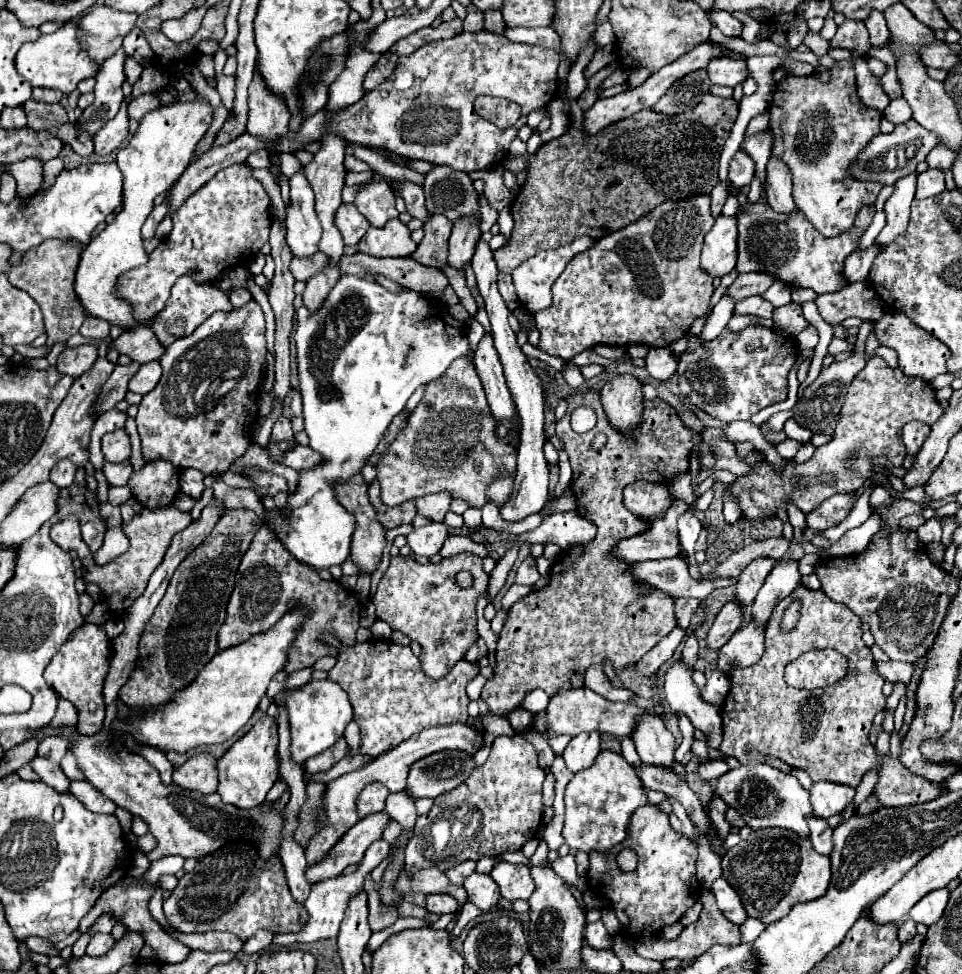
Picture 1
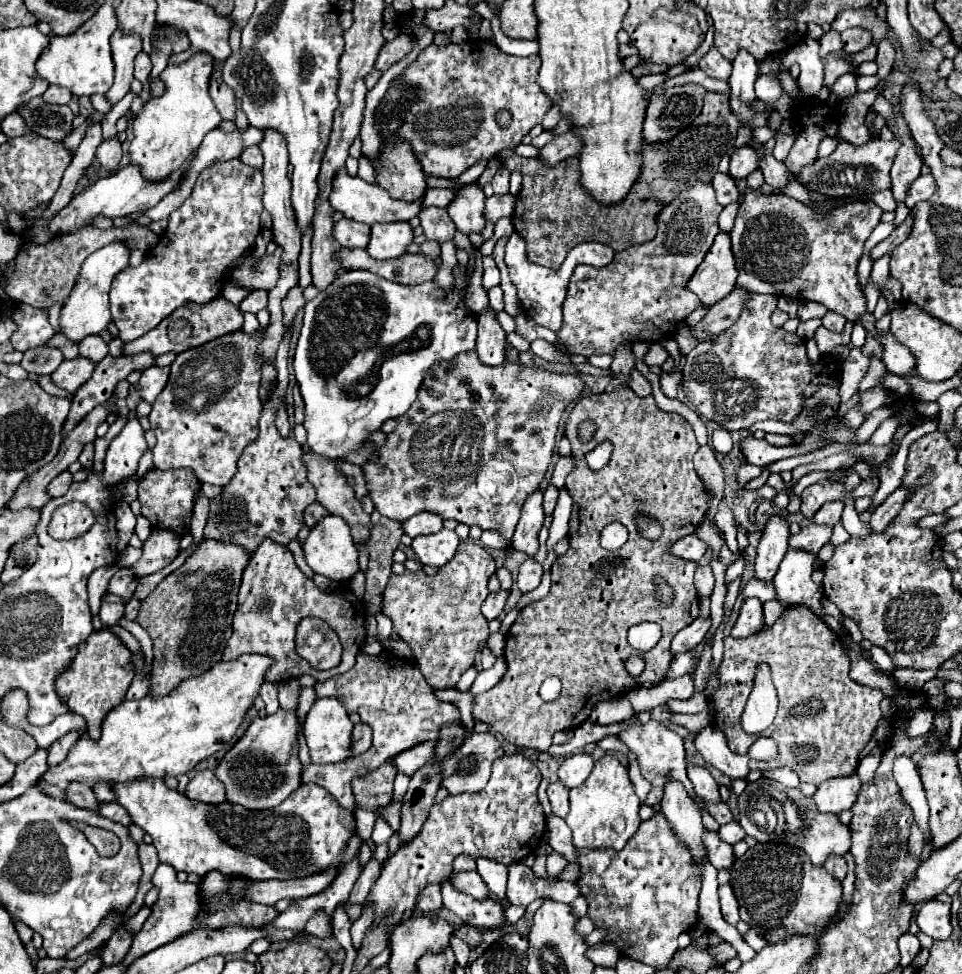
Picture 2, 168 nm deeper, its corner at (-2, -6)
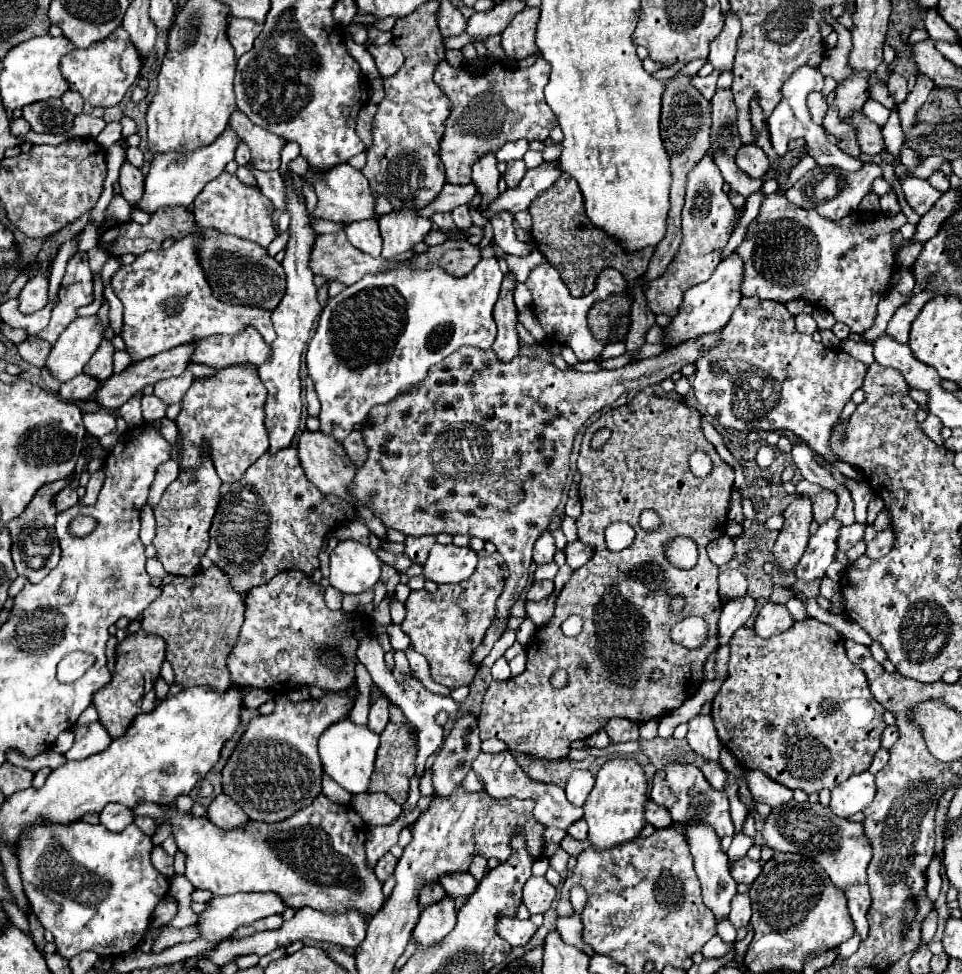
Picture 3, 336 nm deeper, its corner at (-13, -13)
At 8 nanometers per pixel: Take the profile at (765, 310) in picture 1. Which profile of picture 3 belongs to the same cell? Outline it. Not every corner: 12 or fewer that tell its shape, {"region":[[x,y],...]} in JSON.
{"region":[[802,313],[796,317],[796,329],[812,335],[818,325],[812,315]]}

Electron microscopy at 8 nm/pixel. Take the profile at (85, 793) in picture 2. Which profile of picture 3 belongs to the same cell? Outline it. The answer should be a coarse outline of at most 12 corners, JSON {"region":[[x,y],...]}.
{"region":[[108,805],[100,821],[110,831],[124,831],[134,813],[124,805]]}

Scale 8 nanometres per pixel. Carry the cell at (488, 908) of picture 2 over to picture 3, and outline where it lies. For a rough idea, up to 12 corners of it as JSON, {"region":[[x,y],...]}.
{"region":[[516,917],[498,921],[498,935],[512,947],[526,945],[538,927]]}

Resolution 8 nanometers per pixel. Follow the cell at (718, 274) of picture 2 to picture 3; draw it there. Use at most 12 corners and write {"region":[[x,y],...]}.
{"region":[[732,253],[684,293],[662,343],[678,347],[722,329],[742,299]]}

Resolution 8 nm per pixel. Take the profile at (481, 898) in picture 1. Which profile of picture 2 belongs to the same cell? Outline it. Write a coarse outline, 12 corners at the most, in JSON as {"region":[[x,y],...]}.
{"region":[[477,872],[453,874],[449,878],[457,890],[477,900],[489,894]]}

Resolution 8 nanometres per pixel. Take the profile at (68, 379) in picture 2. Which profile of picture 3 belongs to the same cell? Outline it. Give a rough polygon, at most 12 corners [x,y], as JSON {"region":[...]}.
{"region":[[80,373],[62,383],[60,395],[66,401],[90,397],[100,385]]}

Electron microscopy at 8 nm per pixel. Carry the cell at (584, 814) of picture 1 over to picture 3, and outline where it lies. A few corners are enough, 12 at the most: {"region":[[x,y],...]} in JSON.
{"region":[[636,759],[606,761],[584,805],[594,849],[638,837],[648,781]]}

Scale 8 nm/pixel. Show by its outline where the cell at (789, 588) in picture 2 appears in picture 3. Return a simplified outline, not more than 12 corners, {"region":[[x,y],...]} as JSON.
{"region":[[828,519],[810,537],[796,577],[824,577],[838,551],[842,523]]}

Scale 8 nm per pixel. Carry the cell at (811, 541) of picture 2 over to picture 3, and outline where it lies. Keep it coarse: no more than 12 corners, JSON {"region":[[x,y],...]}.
{"region":[[866,523],[844,527],[838,549],[848,551],[864,537]]}

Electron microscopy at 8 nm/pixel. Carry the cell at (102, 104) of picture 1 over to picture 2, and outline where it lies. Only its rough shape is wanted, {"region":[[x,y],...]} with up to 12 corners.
{"region":[[111,36],[115,82],[103,96],[113,106],[129,92],[141,38]]}

